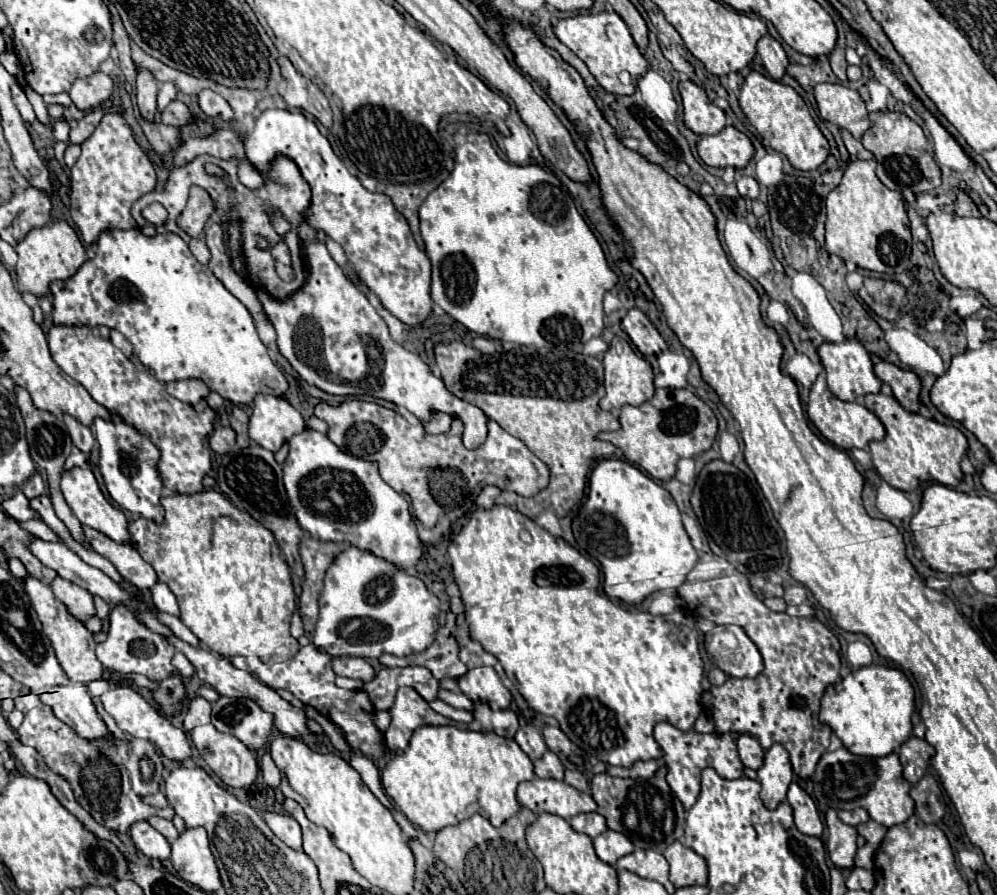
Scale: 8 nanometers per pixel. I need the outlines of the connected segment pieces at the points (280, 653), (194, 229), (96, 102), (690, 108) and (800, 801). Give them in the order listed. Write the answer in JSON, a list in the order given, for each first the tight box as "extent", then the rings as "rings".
[{"extent":[128,490,300,664],"rings":[[[204,490],[204,492],[198,492],[194,496],[182,496],[182,494],[164,496],[162,498],[162,506],[166,510],[162,524],[154,524],[152,520],[140,518],[140,520],[128,524],[128,532],[130,532],[130,538],[132,538],[134,546],[136,546],[136,550],[140,552],[140,556],[156,570],[158,580],[166,582],[170,586],[170,590],[176,594],[180,610],[182,610],[180,620],[198,636],[198,640],[202,644],[206,644],[212,652],[216,652],[216,654],[220,654],[224,658],[230,658],[230,656],[250,656],[252,654],[252,656],[258,656],[264,664],[274,664],[274,662],[290,660],[290,656],[296,656],[296,652],[300,650],[300,644],[290,634],[290,618],[292,618],[292,612],[296,608],[296,596],[294,596],[292,582],[290,582],[290,568],[288,568],[288,564],[280,556],[280,548],[278,548],[278,544],[274,540],[274,534],[270,530],[266,530],[260,522],[250,518],[246,512],[238,510],[232,502],[228,502],[228,498],[224,494],[214,492],[214,490]]]},{"extent":[178,186,214,238],"rings":[[[192,186],[188,204],[178,217],[178,226],[182,226],[182,230],[186,230],[191,237],[196,238],[204,230],[204,224],[208,222],[212,212],[214,212],[214,202],[210,194],[200,186]]]},{"extent":[68,72,114,112],"rings":[[[96,72],[88,78],[76,80],[68,94],[70,94],[74,106],[84,112],[84,110],[92,110],[92,108],[104,104],[112,96],[112,90],[114,90],[112,78],[106,76],[104,72]]]},{"extent":[678,80,726,134],"rings":[[[686,80],[678,82],[684,108],[684,124],[694,134],[718,134],[726,124],[726,114],[710,102],[704,88]]]},{"extent":[788,782,824,838],"rings":[[[792,782],[788,788],[788,804],[794,810],[796,828],[806,836],[818,836],[820,838],[824,824],[820,820],[818,808],[816,808],[814,800],[796,782]]]}]

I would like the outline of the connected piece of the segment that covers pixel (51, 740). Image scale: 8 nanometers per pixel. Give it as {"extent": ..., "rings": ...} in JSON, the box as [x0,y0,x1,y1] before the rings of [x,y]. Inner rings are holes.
{"extent":[18,702,174,832],"rings":[[[38,702],[32,710],[24,712],[24,722],[20,724],[18,740],[26,746],[34,746],[42,756],[46,766],[62,776],[70,786],[78,800],[78,804],[104,828],[116,830],[116,832],[128,832],[134,822],[148,820],[150,816],[160,818],[174,818],[172,808],[152,808],[144,802],[144,796],[156,792],[162,782],[162,758],[156,754],[154,746],[148,740],[134,738],[130,742],[126,740],[112,740],[110,744],[102,742],[90,742],[74,734],[70,726],[60,722],[50,706],[44,706]],[[148,758],[154,762],[154,776],[150,782],[144,782],[140,776],[140,760]]]}

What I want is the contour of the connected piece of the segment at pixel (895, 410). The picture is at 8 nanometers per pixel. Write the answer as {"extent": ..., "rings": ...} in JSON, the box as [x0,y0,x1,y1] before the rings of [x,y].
{"extent":[864,392,968,492],"rings":[[[878,392],[866,394],[864,406],[874,412],[886,428],[886,436],[880,442],[870,442],[872,464],[878,474],[896,490],[912,492],[924,482],[940,482],[944,486],[958,486],[962,480],[960,460],[968,450],[966,436],[954,428],[928,420],[916,412],[904,410],[892,394]]]}

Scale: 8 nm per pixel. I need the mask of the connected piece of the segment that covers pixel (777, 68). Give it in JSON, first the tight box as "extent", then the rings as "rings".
{"extent":[758,34,788,80],"rings":[[[766,34],[764,38],[758,40],[758,56],[762,58],[762,64],[766,68],[766,72],[774,78],[780,80],[786,74],[786,66],[788,66],[788,58],[786,52],[782,48],[780,42],[776,42],[770,34]]]}

